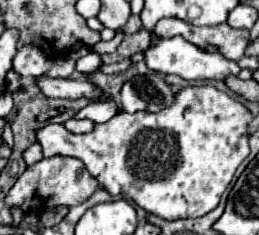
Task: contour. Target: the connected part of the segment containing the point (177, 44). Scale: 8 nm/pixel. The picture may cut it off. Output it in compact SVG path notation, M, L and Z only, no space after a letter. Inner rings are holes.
M180 36L172 37L172 39L162 39L158 45L148 47L144 51L144 55L146 55L146 65L152 71L174 73L174 75L178 75L182 79L188 79L188 81L194 81L194 79L220 79L220 81L224 81L226 77L240 73L240 67L236 65L236 61L230 61L230 59L222 57L222 53L218 53L218 51L212 51L212 53L203 51ZM208 63L214 63L214 65L208 65Z

